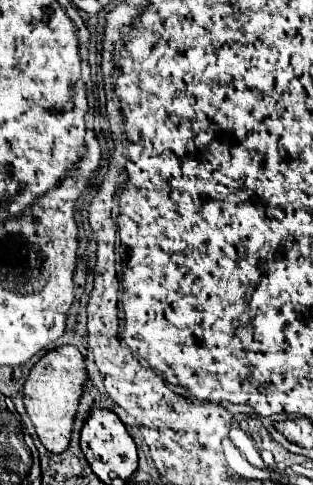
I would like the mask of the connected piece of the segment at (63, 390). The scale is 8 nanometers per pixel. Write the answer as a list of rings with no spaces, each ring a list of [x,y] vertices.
[[[59,346],[55,350],[49,350],[31,368],[31,374],[23,386],[23,402],[25,402],[29,418],[33,420],[37,428],[39,440],[49,452],[61,454],[67,450],[85,380],[87,380],[85,362],[81,352],[75,346]]]

